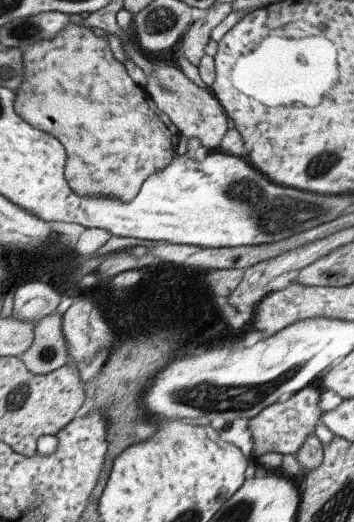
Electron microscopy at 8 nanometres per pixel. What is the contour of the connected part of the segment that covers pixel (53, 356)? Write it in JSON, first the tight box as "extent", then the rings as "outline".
{"extent":[18,313,69,374],"outline":[[[50,313],[34,328],[34,340],[18,357],[34,374],[48,374],[69,361],[69,348],[62,332],[63,314]]]}

